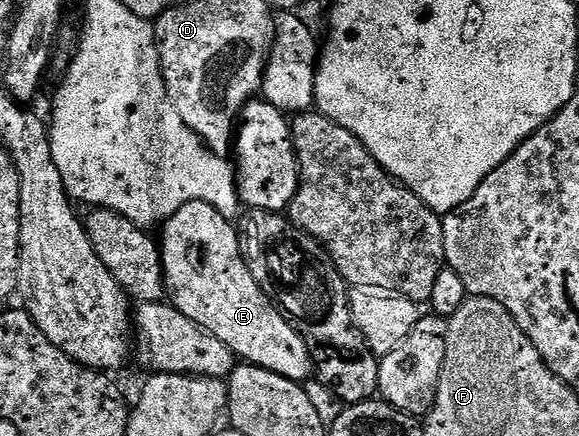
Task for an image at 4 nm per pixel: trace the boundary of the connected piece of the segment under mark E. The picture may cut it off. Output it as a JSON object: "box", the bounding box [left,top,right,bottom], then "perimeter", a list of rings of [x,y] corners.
{"box":[160,202,316,382],"perimeter":[[[188,202],[166,219],[160,232],[162,275],[169,303],[173,304],[175,310],[208,334],[220,338],[220,342],[224,342],[224,346],[228,346],[228,350],[232,350],[239,361],[255,364],[258,368],[299,382],[306,382],[309,376],[315,375],[316,361],[310,345],[298,333],[297,327],[282,315],[282,309],[264,294],[256,278],[252,278],[242,257],[237,227],[231,221],[225,220],[210,204]]]}

